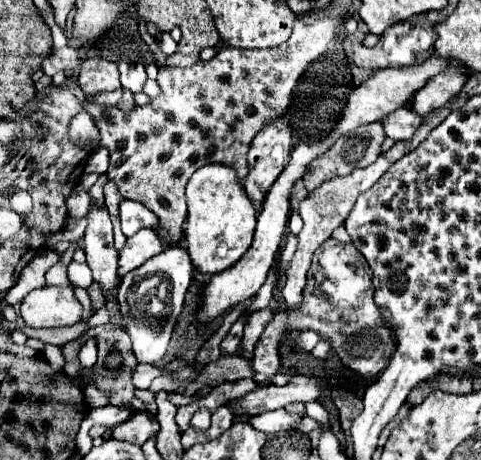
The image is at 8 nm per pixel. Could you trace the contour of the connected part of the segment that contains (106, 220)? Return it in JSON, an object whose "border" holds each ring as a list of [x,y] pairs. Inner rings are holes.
{"border":[[[90,206],[86,218],[88,218],[88,230],[84,236],[86,264],[92,270],[94,282],[100,284],[102,296],[110,298],[118,284],[116,280],[118,252],[114,248],[112,222],[106,208],[94,208],[94,206]]]}

